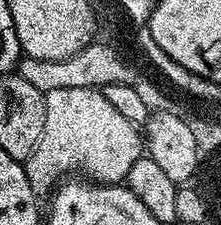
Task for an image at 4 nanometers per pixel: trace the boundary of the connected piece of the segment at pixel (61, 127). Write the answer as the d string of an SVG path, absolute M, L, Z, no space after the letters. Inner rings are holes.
M97 88L52 90L45 93L45 98L44 134L40 134L36 150L24 161L32 190L49 193L71 174L81 174L98 184L122 184L132 162L144 155L144 136L139 125L128 122Z

